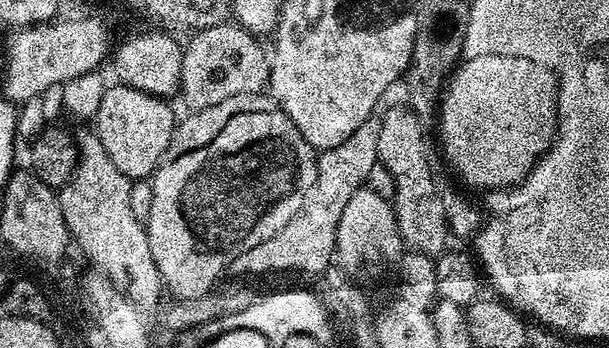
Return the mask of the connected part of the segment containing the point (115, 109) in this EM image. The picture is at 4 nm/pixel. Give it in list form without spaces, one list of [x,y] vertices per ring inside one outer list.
[[[115,86],[105,90],[102,105],[98,105],[94,120],[96,136],[102,141],[102,149],[106,149],[110,161],[114,161],[118,173],[130,181],[147,180],[155,175],[157,167],[164,160],[178,115],[164,104],[167,102],[163,98],[147,95],[133,87]]]

